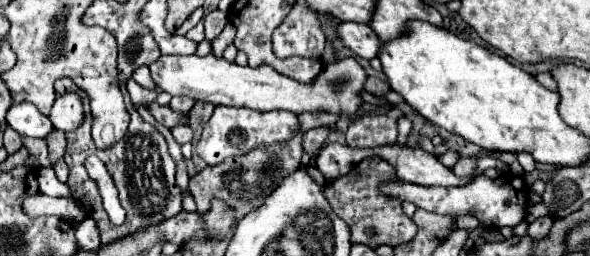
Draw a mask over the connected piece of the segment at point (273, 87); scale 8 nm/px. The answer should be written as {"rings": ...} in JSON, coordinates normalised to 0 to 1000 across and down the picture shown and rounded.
{"rings":[[[271,219],[254,250],[258,305],[264,336],[292,375],[322,375],[329,391],[349,391],[363,414],[417,414],[427,430],[492,430],[498,445],[512,438],[569,438],[569,445],[600,445],[610,422],[610,352],[620,320],[617,266],[600,227],[569,234],[556,250],[539,305],[519,336],[471,289],[458,258],[403,258],[397,242],[373,234],[366,219]]]}

